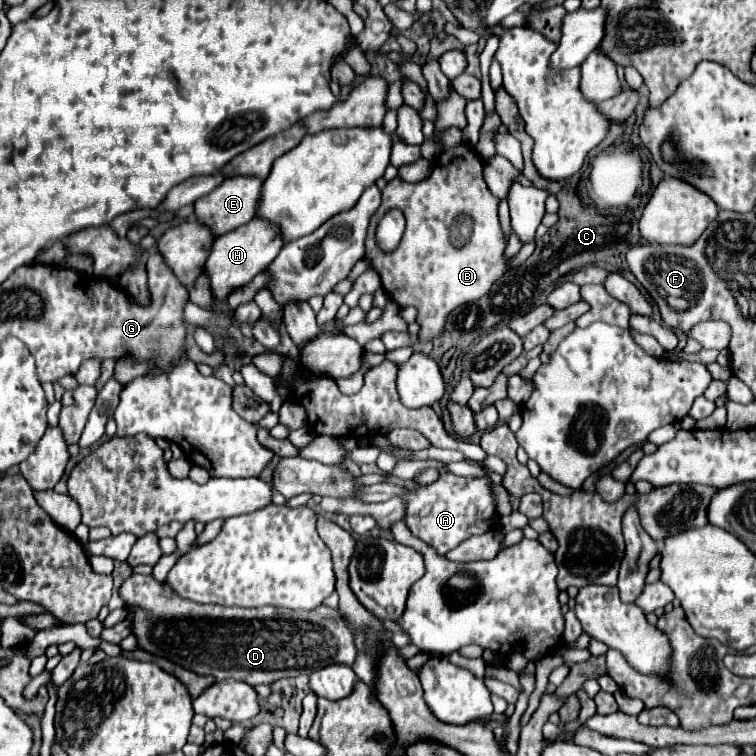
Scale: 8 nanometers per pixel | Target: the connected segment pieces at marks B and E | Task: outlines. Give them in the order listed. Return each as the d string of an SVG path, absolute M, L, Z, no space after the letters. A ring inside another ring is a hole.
M465 143L445 149L427 179L419 183L405 183L395 177L383 189L381 209L369 225L365 257L373 259L375 271L383 277L383 289L389 297L395 297L393 301L397 305L417 307L421 341L437 337L445 327L447 315L457 305L481 299L491 285L507 273L497 205L499 199L489 191L483 179L481 155ZM389 209L399 209L407 225L407 231L403 231L401 237L403 245L399 243L401 249L397 247L393 253L375 249L375 225ZM425 263L429 263L427 269Z
M237 175L237 177L227 179L223 185L213 189L213 193L209 193L209 195L195 201L197 221L211 227L215 237L223 235L223 233L229 233L229 231L249 223L257 215L257 207L259 207L259 199L261 199L261 187L263 187L263 179L259 179L259 177L241 177L241 175Z

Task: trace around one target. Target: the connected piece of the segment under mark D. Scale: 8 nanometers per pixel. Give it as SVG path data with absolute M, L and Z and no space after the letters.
M131 575L119 587L119 595L127 613L133 611L131 631L137 637L141 649L161 655L183 669L189 669L197 675L211 675L215 681L223 681L233 677L237 681L245 681L249 685L259 683L275 683L283 677L299 677L309 675L315 669L325 665L353 665L357 649L353 643L353 635L345 629L341 615L337 609L329 609L319 605L313 611L289 611L289 609L275 609L275 607L257 607L257 609L243 609L243 607L219 607L219 605L199 605L187 601L173 593L173 589L151 575Z

